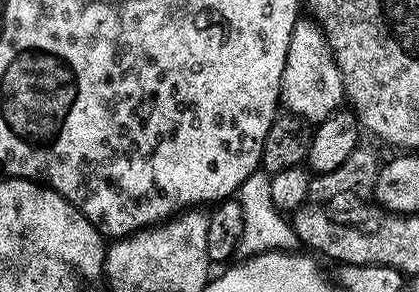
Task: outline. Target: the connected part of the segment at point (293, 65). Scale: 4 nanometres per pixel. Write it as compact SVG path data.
M299 18L292 29L288 57L284 61L281 106L307 124L317 125L343 106L345 93L342 74L321 27L313 18Z

